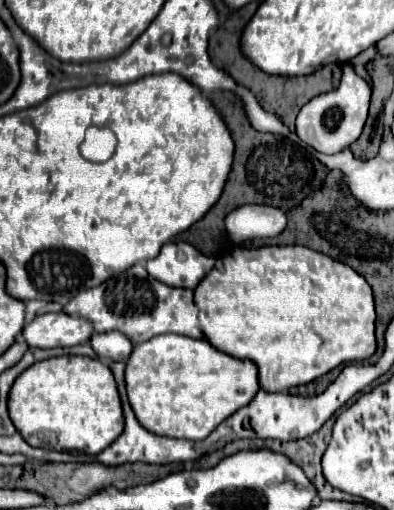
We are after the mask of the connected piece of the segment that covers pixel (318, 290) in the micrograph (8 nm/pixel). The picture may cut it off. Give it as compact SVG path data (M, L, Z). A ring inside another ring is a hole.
M266 245L266 247L256 247L256 249L248 249L248 247L232 247L228 249L214 265L214 269L208 273L208 277L204 277L198 287L194 289L194 303L198 307L198 319L202 325L202 331L206 335L206 339L218 347L224 353L230 353L234 357L242 357L242 359L250 359L258 365L258 377L260 377L260 385L266 391L284 391L290 387L298 387L304 383L310 383L314 379L318 379L320 375L332 371L334 367L348 363L348 361L362 361L372 357L376 353L376 309L374 309L374 295L372 295L372 287L366 283L366 279L362 275L358 275L350 265L340 263L324 253L318 253L314 249L302 247L302 245Z

